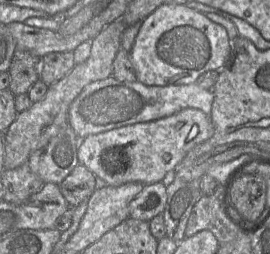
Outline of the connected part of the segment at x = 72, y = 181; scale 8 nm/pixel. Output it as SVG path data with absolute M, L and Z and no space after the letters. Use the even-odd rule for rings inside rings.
M78 164L59 185L69 208L74 208L87 201L96 190L96 175Z

